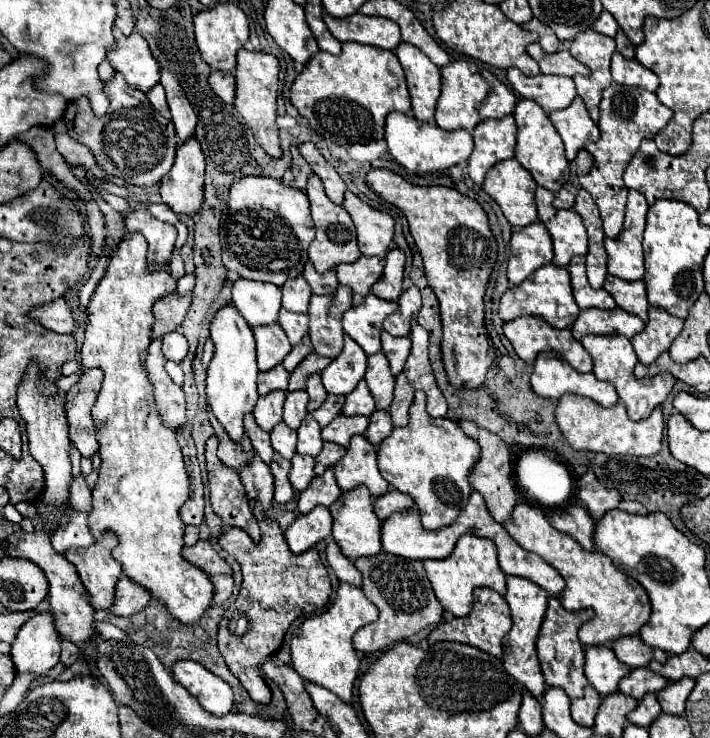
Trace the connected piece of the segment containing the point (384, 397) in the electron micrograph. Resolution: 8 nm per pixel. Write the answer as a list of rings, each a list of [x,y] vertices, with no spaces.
[[[382,351],[368,357],[364,379],[368,383],[370,393],[374,395],[376,409],[388,409],[388,405],[392,403],[392,393],[394,393],[394,375],[390,373],[388,359],[384,357]]]

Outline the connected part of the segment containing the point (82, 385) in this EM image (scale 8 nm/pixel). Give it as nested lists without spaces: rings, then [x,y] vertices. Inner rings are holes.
[[[84,369],[78,383],[66,393],[66,415],[70,423],[70,441],[84,455],[92,457],[98,451],[96,429],[90,409],[98,397],[102,385],[100,369]]]

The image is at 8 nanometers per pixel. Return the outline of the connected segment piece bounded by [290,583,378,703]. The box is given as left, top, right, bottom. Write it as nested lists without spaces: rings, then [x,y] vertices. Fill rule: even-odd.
[[[340,583],[338,591],[336,591],[336,599],[328,607],[328,611],[308,617],[300,625],[298,635],[292,637],[292,643],[290,643],[292,667],[296,669],[296,673],[302,679],[318,683],[318,685],[330,689],[332,693],[336,693],[342,701],[350,703],[352,693],[354,693],[352,691],[354,681],[358,677],[358,667],[360,667],[360,659],[352,645],[352,637],[360,627],[364,627],[376,619],[378,619],[378,609],[374,603],[370,603],[366,599],[362,589],[356,585],[350,585],[350,583]]]

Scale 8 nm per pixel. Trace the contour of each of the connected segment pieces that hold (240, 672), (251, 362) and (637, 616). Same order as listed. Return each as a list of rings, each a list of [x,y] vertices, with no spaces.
[[[254,503],[252,509],[262,529],[262,539],[258,543],[254,543],[244,529],[236,527],[218,535],[220,547],[240,563],[244,581],[238,599],[224,611],[216,639],[228,669],[240,679],[252,701],[270,703],[270,689],[260,671],[262,661],[280,649],[290,623],[302,615],[302,605],[326,605],[332,587],[316,549],[294,555],[278,523],[264,517],[260,503]]]
[[[224,305],[210,321],[210,339],[214,341],[214,357],[208,365],[208,377],[206,377],[206,393],[208,403],[216,415],[216,419],[222,423],[222,427],[228,431],[228,435],[234,441],[240,441],[244,435],[242,417],[244,413],[250,413],[256,405],[258,391],[256,391],[256,341],[252,335],[252,329],[236,311],[234,305]]]
[[[516,503],[512,519],[506,521],[504,527],[526,551],[538,553],[542,559],[546,559],[552,567],[560,571],[566,581],[566,587],[558,597],[564,609],[580,611],[590,607],[596,611],[596,617],[586,621],[578,631],[578,639],[582,645],[610,645],[612,639],[636,635],[640,627],[648,621],[652,609],[642,585],[632,585],[630,579],[622,571],[618,571],[604,553],[586,551],[574,541],[574,537],[552,529],[542,509],[528,503]]]

